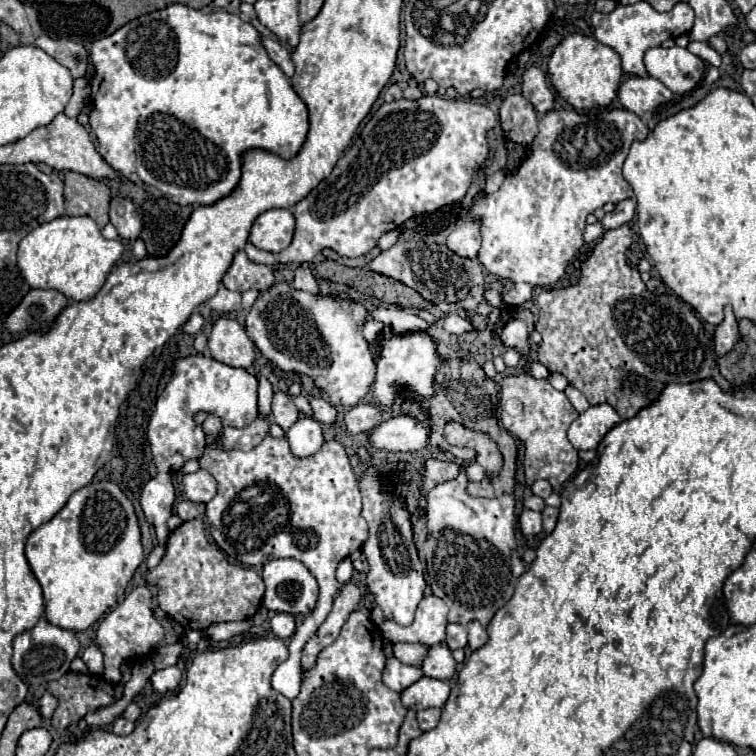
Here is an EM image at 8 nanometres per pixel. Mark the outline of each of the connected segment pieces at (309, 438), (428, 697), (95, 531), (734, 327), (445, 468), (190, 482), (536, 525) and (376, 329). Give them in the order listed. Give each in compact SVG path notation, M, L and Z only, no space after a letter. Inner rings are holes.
M301 416L289 430L287 440L291 446L291 452L299 458L315 454L323 444L323 426L311 416Z
M423 676L413 686L401 692L401 700L405 708L415 712L425 708L441 708L449 698L449 690L449 682Z
M111 482L77 490L55 518L31 532L25 556L43 588L45 618L73 632L91 628L123 598L129 580L145 558L135 510L129 498Z
M731 306L725 308L725 320L717 326L715 330L715 352L719 356L725 356L729 354L731 350L735 350L737 342L741 340L741 332L739 332L739 324L733 316L733 310Z
M429 460L427 472L425 472L425 494L447 480L453 480L459 472L459 466L455 462L441 462L441 460Z
M197 470L183 476L183 490L191 502L207 504L217 492L217 482L207 470Z
M523 510L519 524L521 524L523 535L535 536L541 532L541 514L533 512L533 510Z
M367 318L367 322L365 322L365 328L363 328L363 336L365 336L365 340L367 340L367 342L373 342L373 340L377 340L377 336L379 336L381 328L383 328L383 324L379 324L379 322L373 322L371 318Z

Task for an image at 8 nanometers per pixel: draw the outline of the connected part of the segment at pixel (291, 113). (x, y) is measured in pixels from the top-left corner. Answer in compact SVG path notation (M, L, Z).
M171 4L139 16L115 34L93 42L91 60L95 64L97 90L93 92L89 124L97 136L99 154L137 186L145 184L175 204L211 206L229 196L241 180L243 154L249 150L259 148L289 160L305 144L309 132L305 102L293 92L287 76L265 52L259 30L235 14L221 10L205 14L185 4Z

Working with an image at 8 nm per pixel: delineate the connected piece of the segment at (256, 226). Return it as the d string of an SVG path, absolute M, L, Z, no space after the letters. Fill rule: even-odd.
M267 210L251 226L249 242L259 250L281 252L291 244L295 218L289 210Z

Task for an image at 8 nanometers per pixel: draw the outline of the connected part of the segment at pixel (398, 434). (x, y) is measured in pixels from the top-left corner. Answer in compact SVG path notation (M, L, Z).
M393 416L369 432L369 442L377 450L415 452L427 444L427 428L411 416Z

